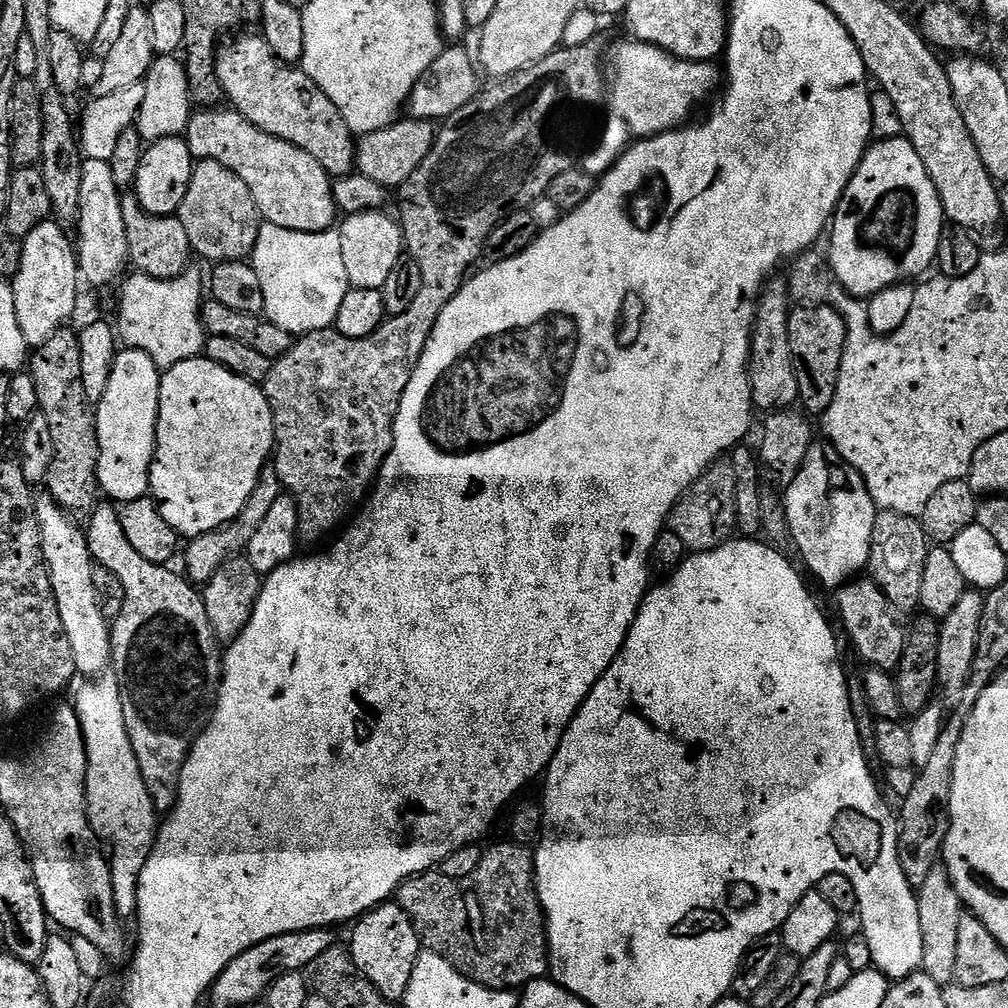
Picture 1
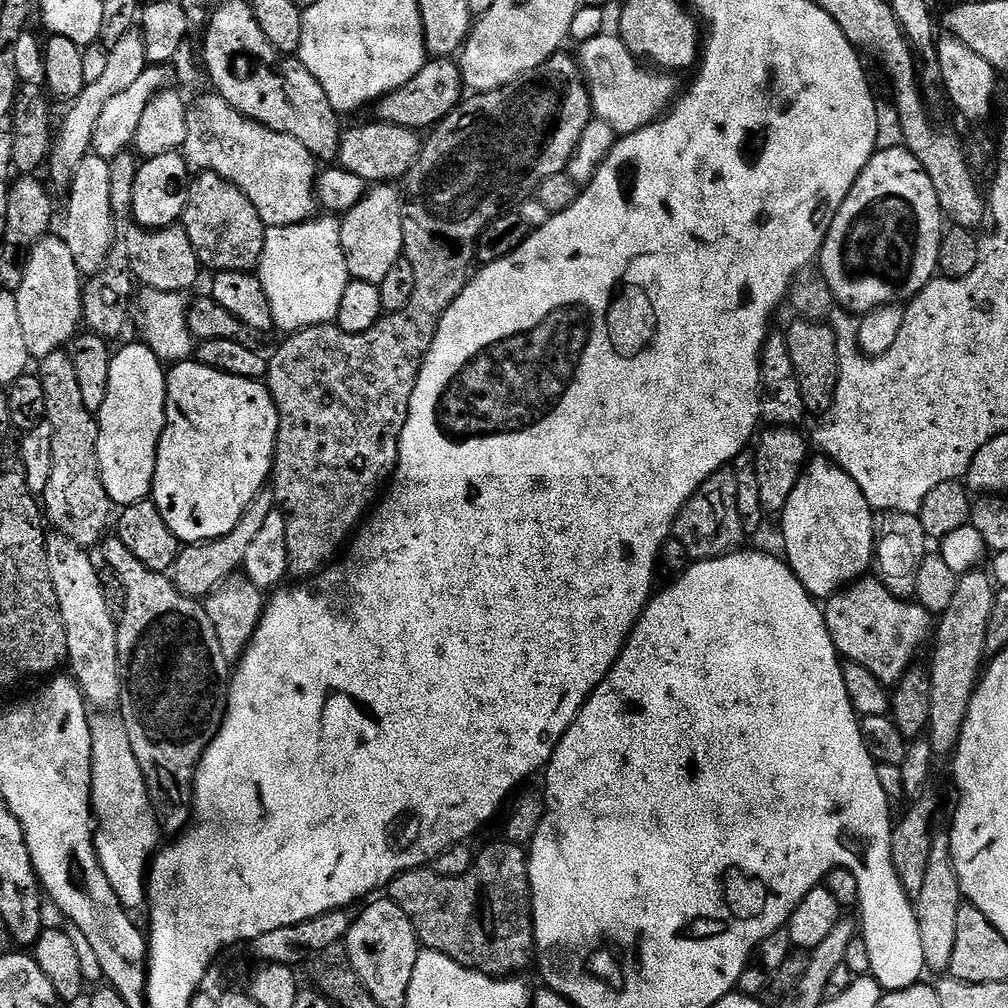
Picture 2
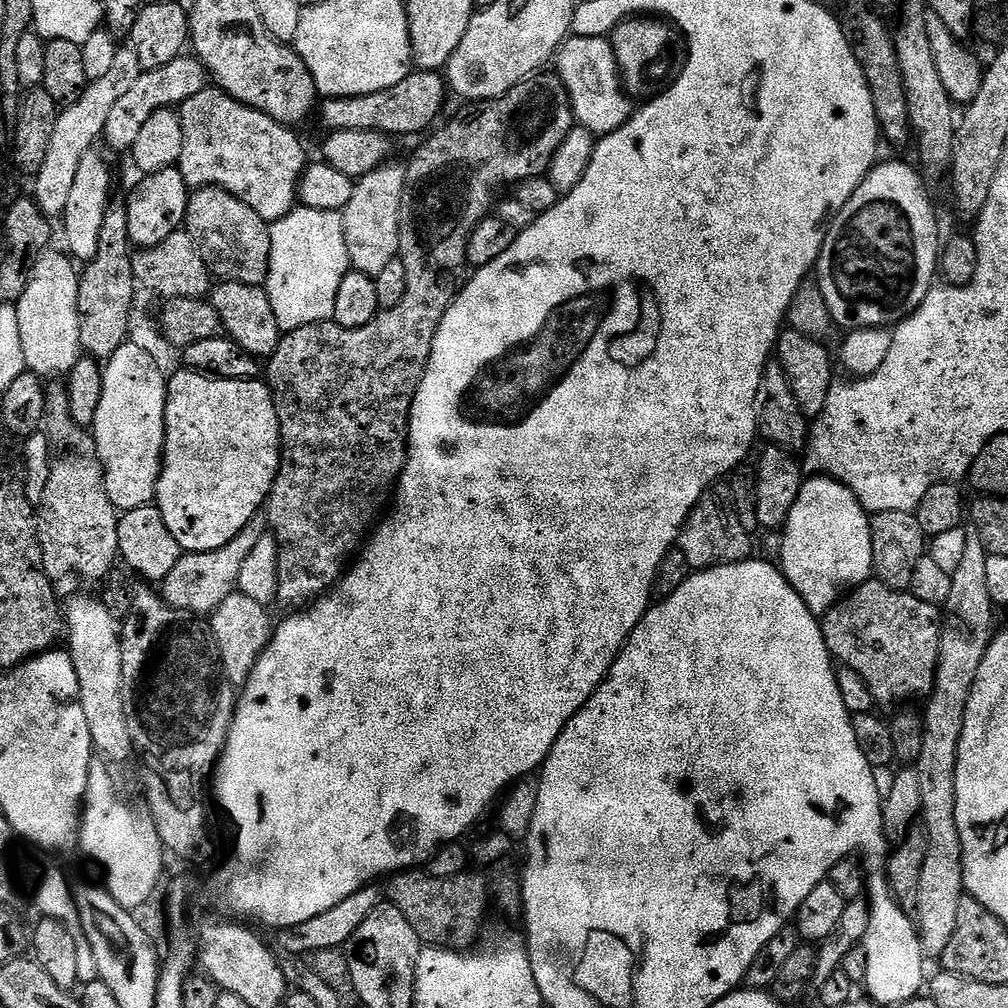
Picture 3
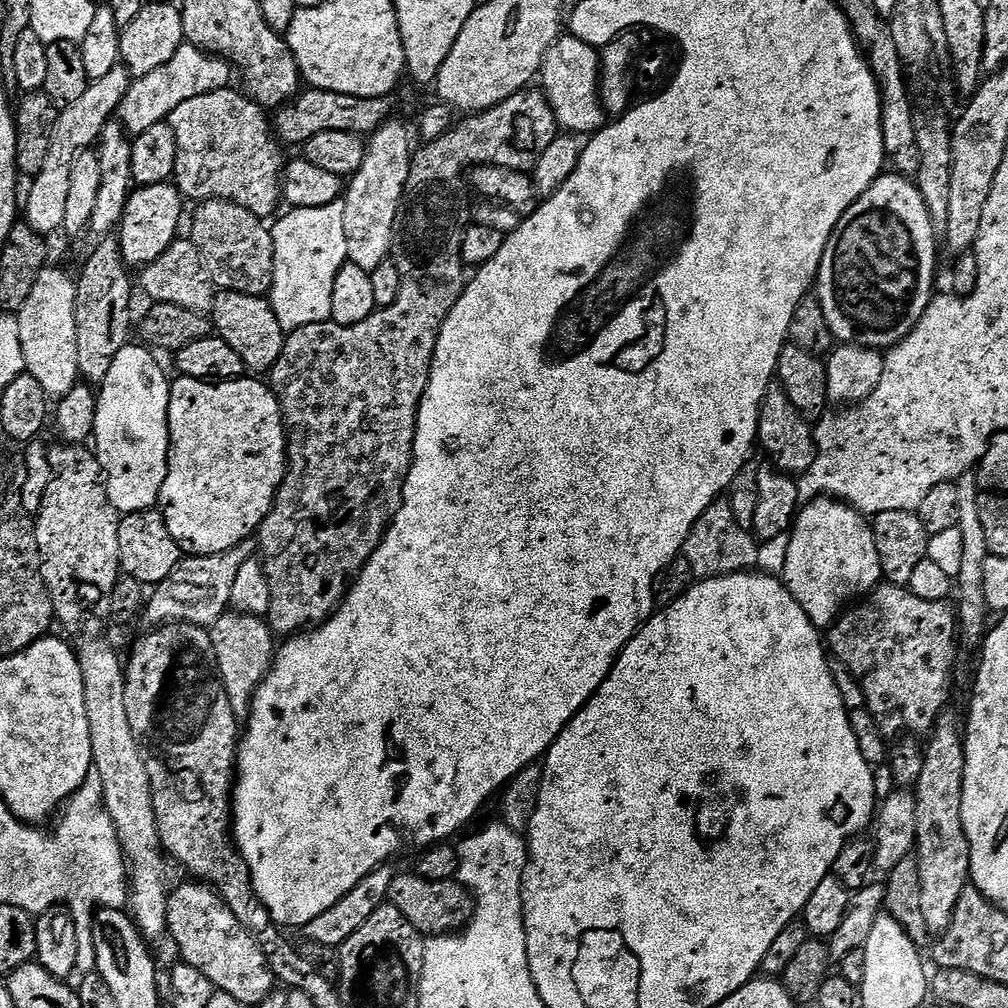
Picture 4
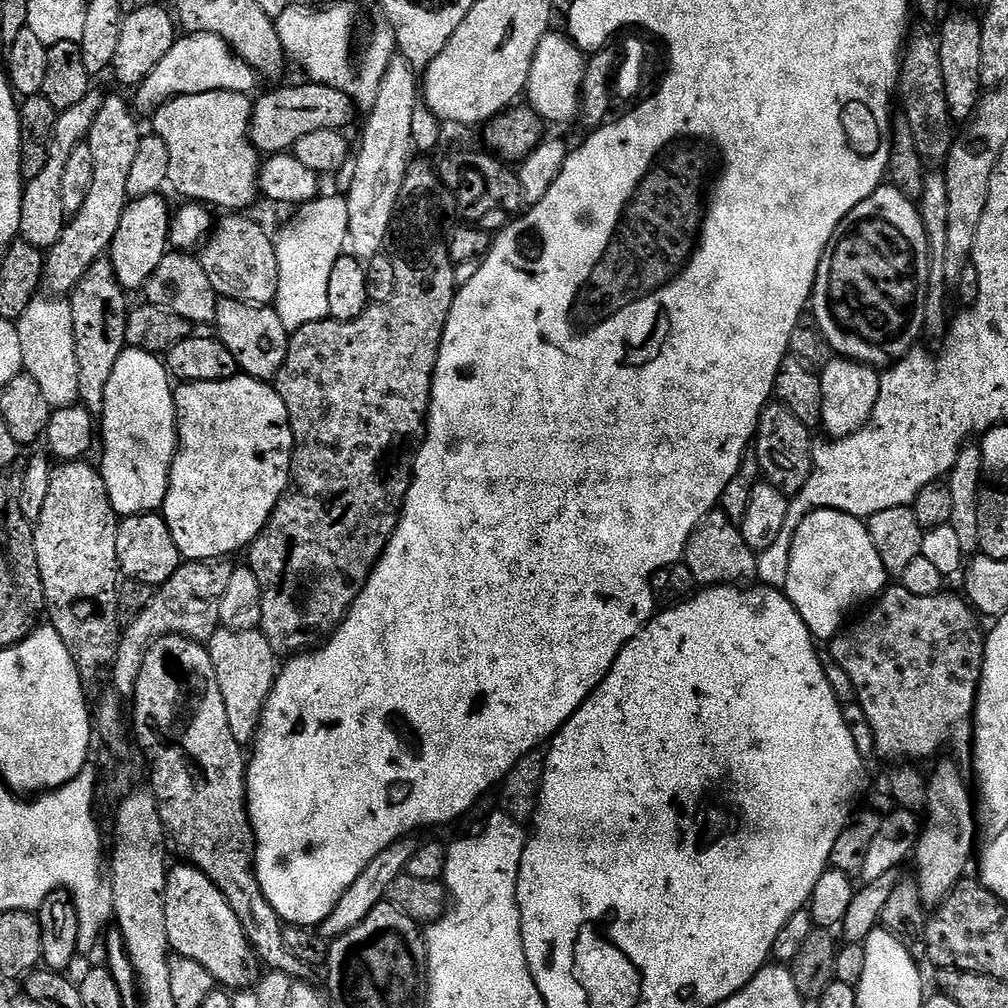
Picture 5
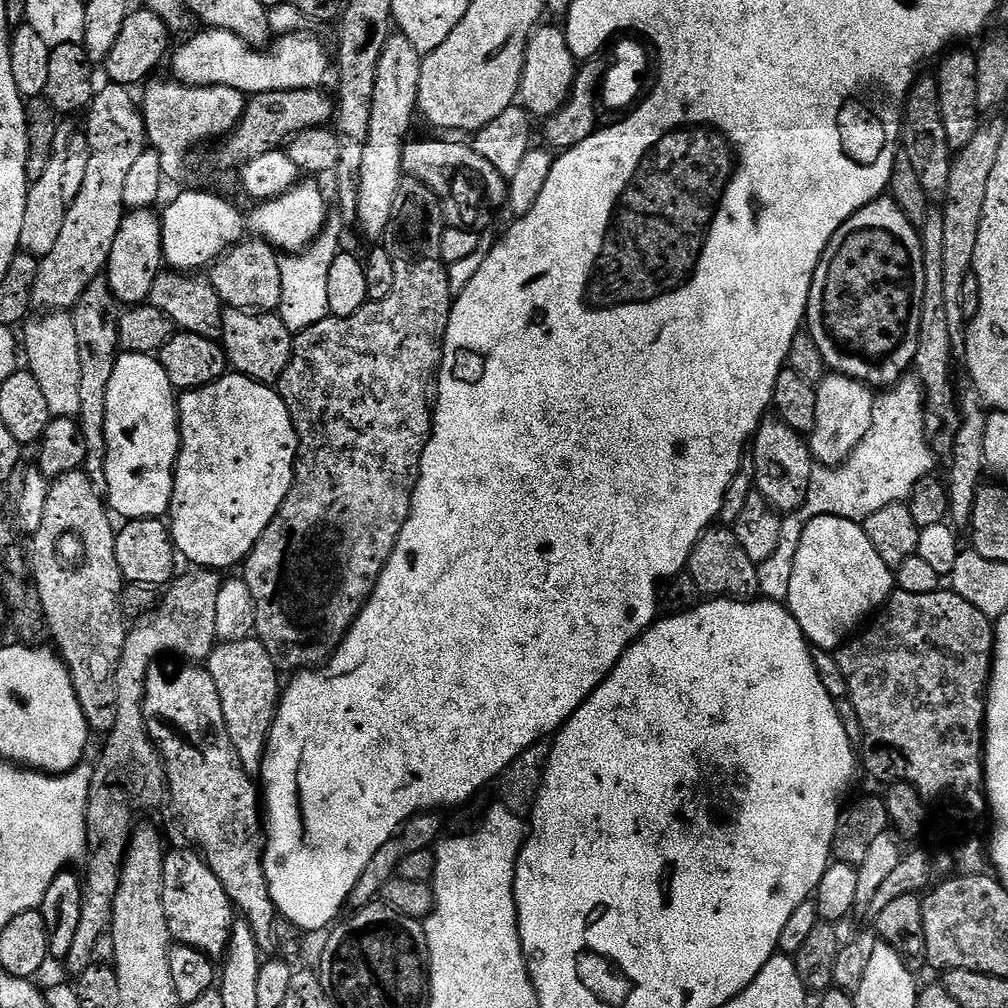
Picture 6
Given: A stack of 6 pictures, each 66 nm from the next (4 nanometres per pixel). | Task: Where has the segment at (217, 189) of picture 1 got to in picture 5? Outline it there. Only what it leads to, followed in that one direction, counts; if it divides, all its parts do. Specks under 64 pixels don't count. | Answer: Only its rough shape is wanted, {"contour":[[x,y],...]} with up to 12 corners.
{"contour":[[224,214],[198,259],[217,297],[271,305],[273,237]]}

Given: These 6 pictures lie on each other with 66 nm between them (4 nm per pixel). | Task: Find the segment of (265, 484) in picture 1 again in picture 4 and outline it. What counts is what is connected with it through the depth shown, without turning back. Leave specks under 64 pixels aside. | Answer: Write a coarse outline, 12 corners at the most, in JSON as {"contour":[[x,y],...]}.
{"contour":[[249,538],[222,554],[189,555],[151,589],[152,626],[211,626],[229,611]]}

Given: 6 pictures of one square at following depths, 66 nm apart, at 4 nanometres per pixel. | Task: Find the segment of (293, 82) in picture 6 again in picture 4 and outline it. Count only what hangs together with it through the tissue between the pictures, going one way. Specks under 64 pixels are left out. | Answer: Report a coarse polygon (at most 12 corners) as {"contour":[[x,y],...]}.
{"contour":[[184,43],[137,76],[118,119],[135,138],[182,102],[229,87],[223,56]]}

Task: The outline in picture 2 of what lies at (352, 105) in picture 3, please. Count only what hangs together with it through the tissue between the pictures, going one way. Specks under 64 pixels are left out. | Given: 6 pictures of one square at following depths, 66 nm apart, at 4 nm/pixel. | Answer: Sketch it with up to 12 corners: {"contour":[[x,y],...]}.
{"contour":[[432,58],[374,105],[377,121],[428,130],[465,95],[460,65]]}

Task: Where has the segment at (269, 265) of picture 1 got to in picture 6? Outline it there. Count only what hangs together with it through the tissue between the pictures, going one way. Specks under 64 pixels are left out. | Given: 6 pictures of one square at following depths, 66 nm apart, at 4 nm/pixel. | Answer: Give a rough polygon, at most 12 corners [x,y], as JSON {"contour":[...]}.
{"contour":[[329,215],[303,252],[280,256],[280,321],[329,319],[326,281],[345,221]]}

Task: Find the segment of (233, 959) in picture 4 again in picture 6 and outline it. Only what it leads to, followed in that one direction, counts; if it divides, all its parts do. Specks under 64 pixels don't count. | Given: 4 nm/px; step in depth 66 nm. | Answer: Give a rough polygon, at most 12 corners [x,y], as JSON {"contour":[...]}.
{"contour":[[199,852],[162,866],[173,941],[220,958],[234,909]]}

